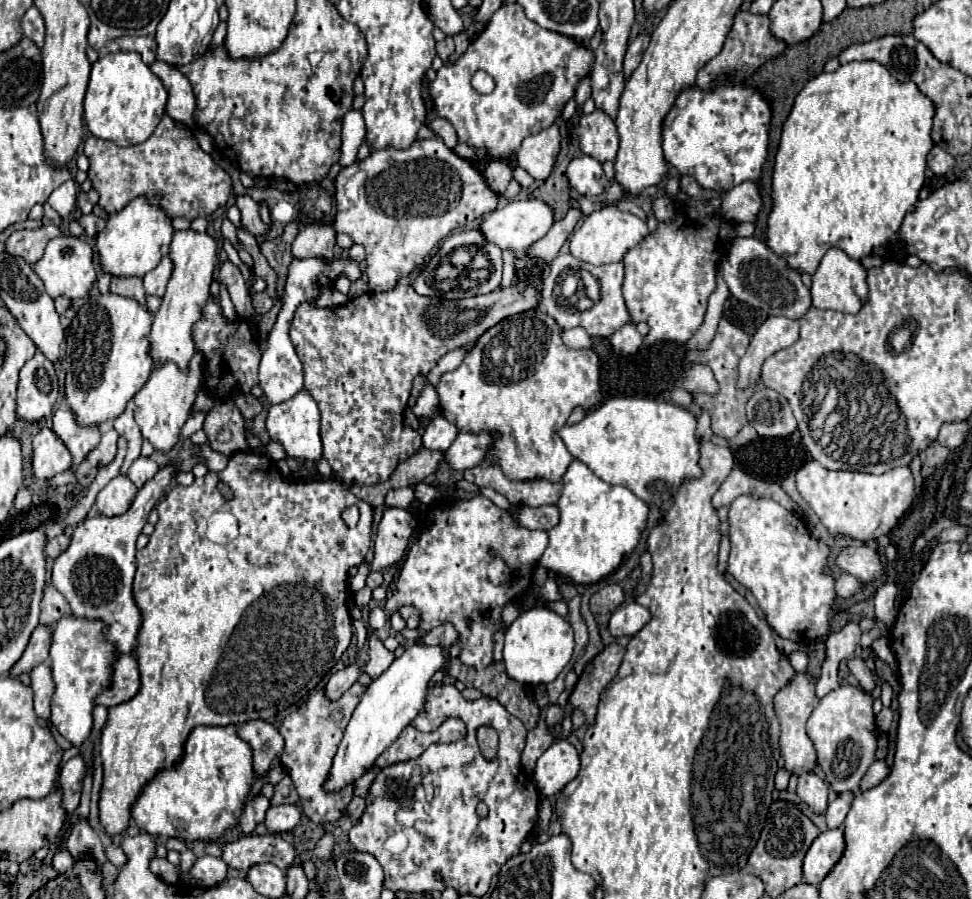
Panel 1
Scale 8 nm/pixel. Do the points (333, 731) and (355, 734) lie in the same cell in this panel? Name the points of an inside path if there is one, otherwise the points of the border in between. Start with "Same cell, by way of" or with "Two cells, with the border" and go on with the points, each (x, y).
Two cells, with the border (329, 771), (333, 758), (337, 753), (339, 742), (343, 739), (347, 729), (347, 724), (363, 696)

